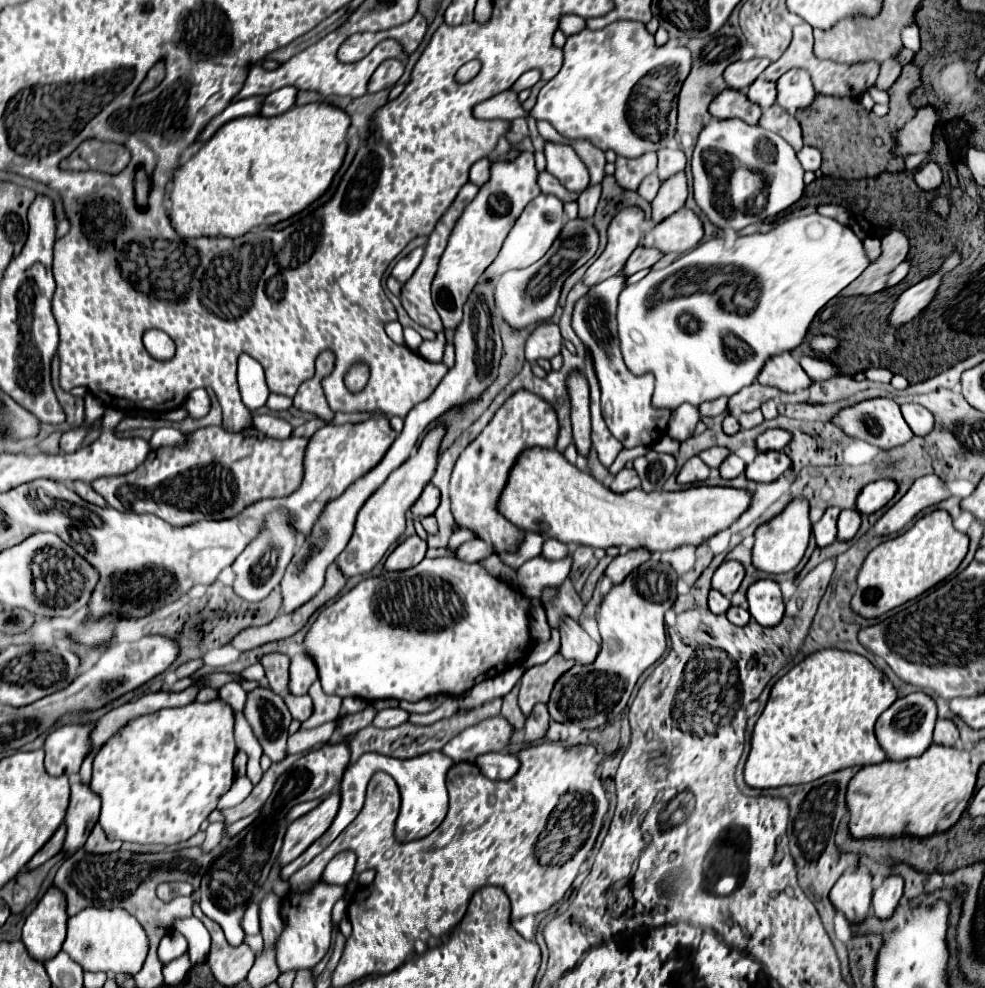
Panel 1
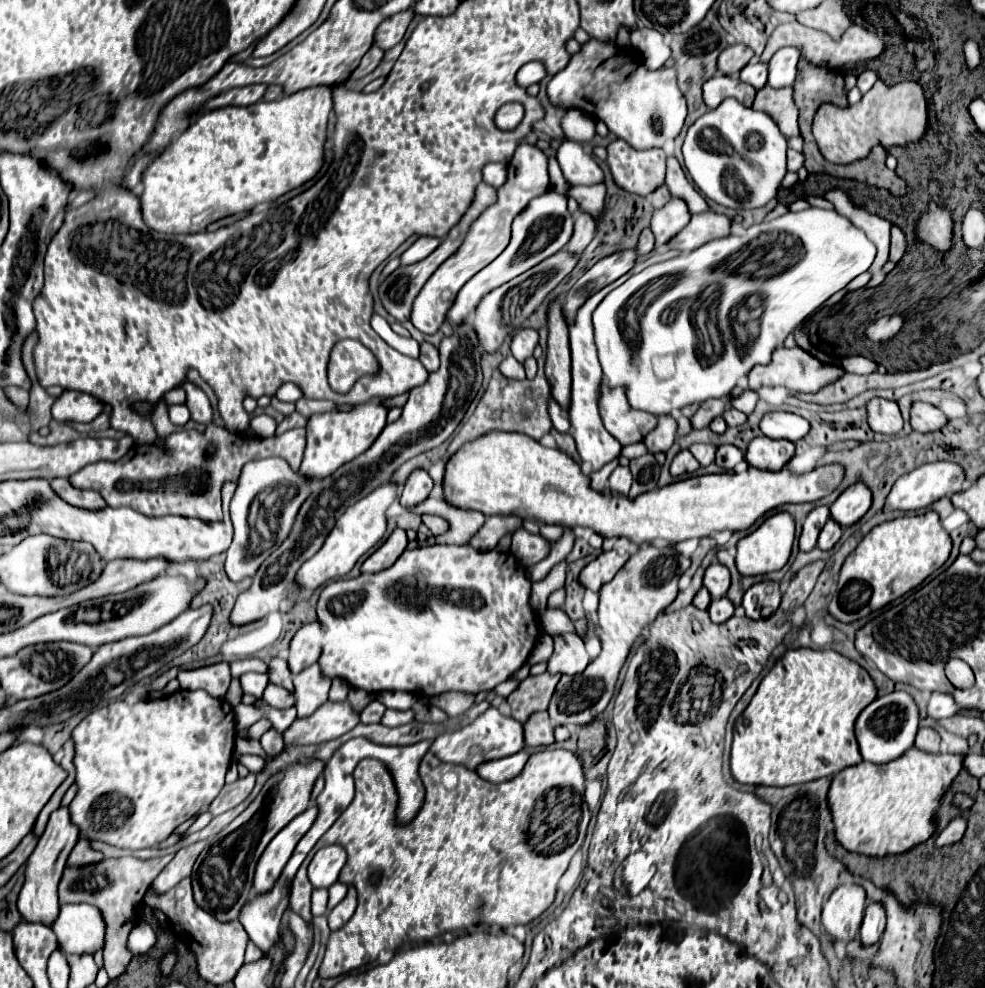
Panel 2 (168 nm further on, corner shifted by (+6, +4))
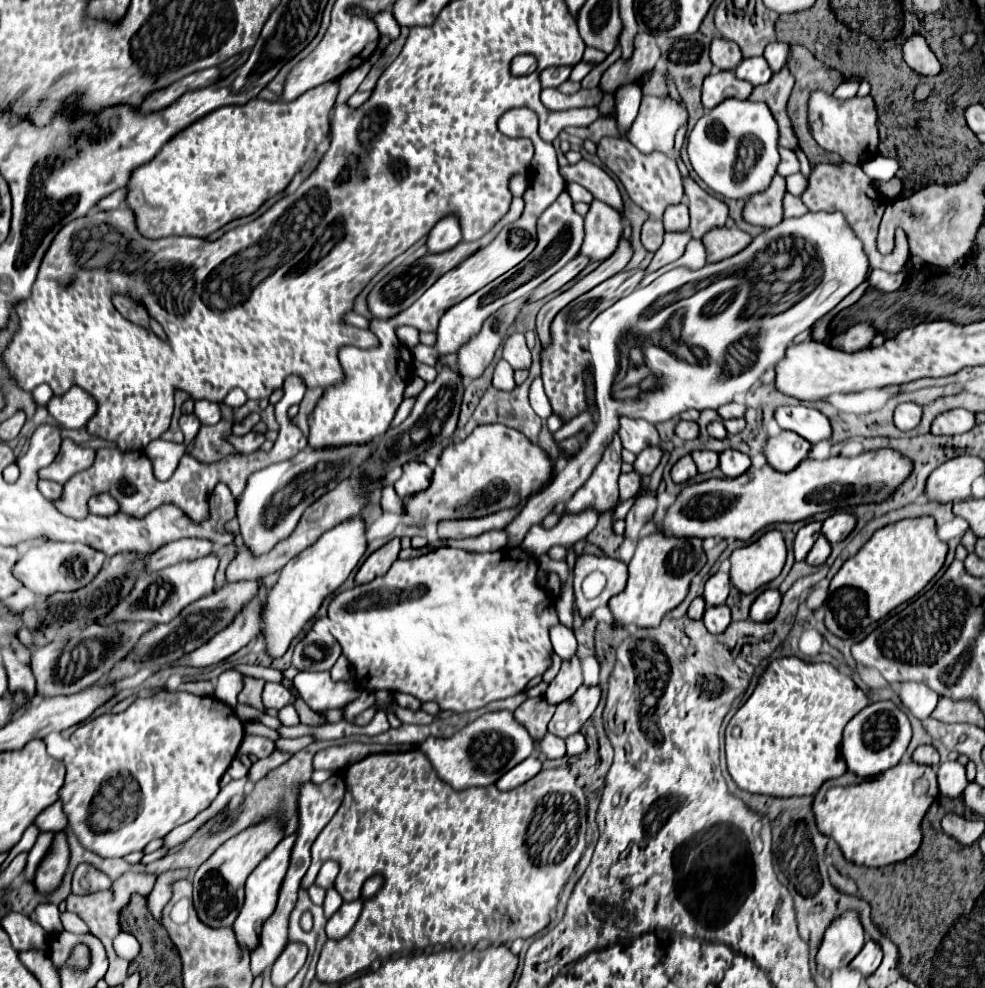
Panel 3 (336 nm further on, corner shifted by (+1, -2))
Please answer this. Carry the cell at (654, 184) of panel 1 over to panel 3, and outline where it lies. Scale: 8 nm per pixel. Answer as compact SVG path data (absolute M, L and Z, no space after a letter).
M670 204L664 212L664 228L668 232L688 230L688 206L686 204Z

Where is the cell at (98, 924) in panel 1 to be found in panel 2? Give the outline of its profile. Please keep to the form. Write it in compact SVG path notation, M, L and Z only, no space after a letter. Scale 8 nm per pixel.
M61 904L53 930L59 946L69 954L93 954L105 944L105 922L89 904Z

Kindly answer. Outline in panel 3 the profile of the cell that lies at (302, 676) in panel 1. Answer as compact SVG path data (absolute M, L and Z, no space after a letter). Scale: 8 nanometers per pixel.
M320 618L296 644L292 666L296 670L330 670L340 656L340 644L330 634L330 620Z

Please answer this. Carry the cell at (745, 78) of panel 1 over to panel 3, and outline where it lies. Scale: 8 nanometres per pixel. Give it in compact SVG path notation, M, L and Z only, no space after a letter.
M716 38L716 42L712 42L710 46L710 58L716 70L736 70L736 66L742 62L744 56L734 42Z

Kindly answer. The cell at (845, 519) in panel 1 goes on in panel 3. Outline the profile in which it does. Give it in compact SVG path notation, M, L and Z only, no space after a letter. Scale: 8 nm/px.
M820 536L816 540L816 544L814 544L814 548L810 550L810 554L806 556L806 562L812 564L812 566L820 566L820 564L826 562L826 558L830 556L830 552L832 552L832 546L828 544L828 540L824 536Z

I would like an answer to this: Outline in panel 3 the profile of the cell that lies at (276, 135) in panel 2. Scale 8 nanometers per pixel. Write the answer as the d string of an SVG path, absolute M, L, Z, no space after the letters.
M328 82L324 86L318 86L316 90L308 90L308 94L302 94L300 98L296 98L294 102L266 102L266 100L260 100L260 98L254 98L250 104L244 104L244 106L226 106L226 108L218 108L214 112L210 112L208 116L200 118L198 122L190 124L186 130L182 130L180 134L176 134L162 150L160 154L140 166L140 170L134 170L132 172L132 178L130 178L130 186L128 186L128 206L134 210L136 214L136 226L138 230L146 236L146 238L162 238L162 236L196 236L196 238L206 238L210 236L212 232L216 232L218 228L222 228L224 224L228 224L230 220L236 220L236 218L242 218L242 216L250 216L254 214L268 198L280 194L290 182L292 178L300 172L300 168L306 164L306 160L314 154L316 146L330 134L330 124L328 124L328 118L330 118L330 110L334 106L334 100L336 100L336 94L338 94L338 82Z

